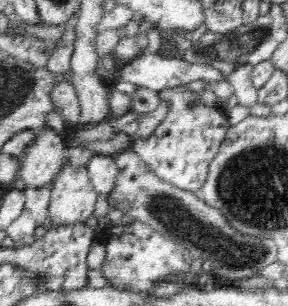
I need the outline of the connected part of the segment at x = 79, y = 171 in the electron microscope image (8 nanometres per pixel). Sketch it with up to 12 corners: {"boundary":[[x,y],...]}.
{"boundary":[[66,159],[51,190],[52,226],[85,224],[98,198]]}

